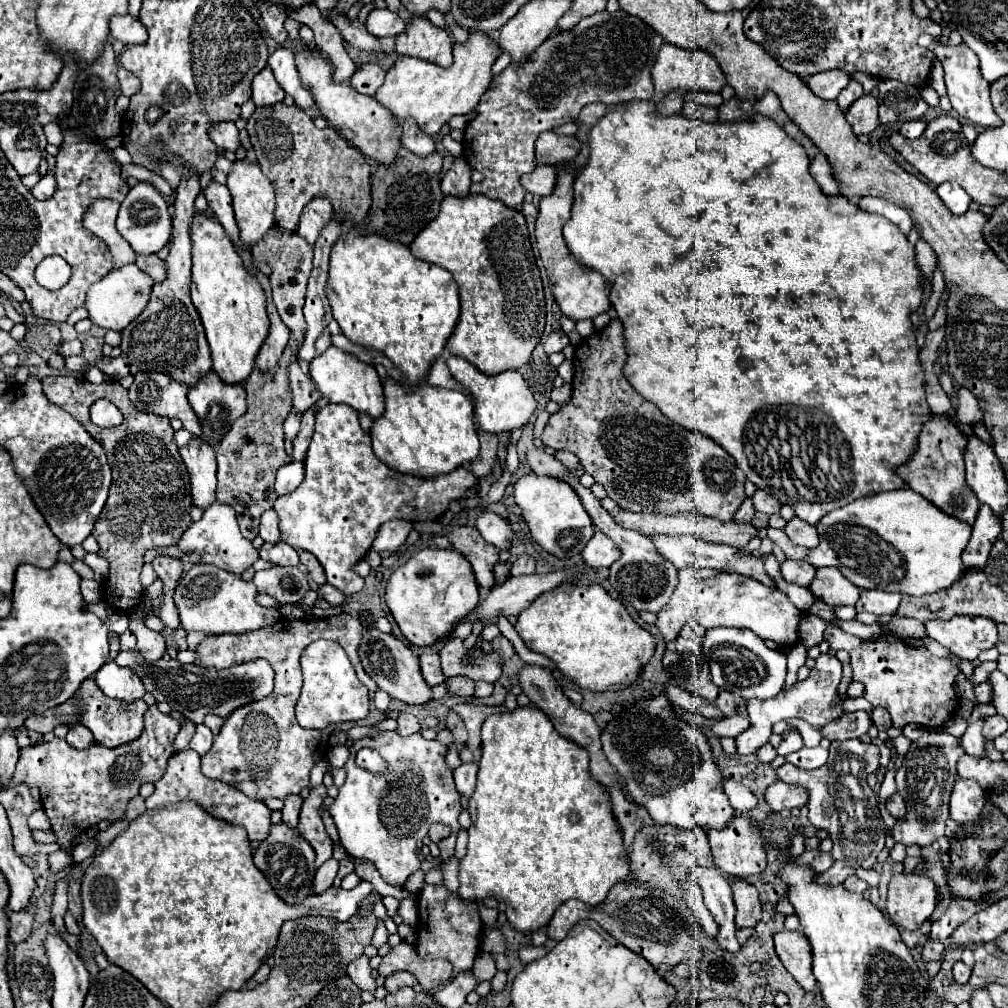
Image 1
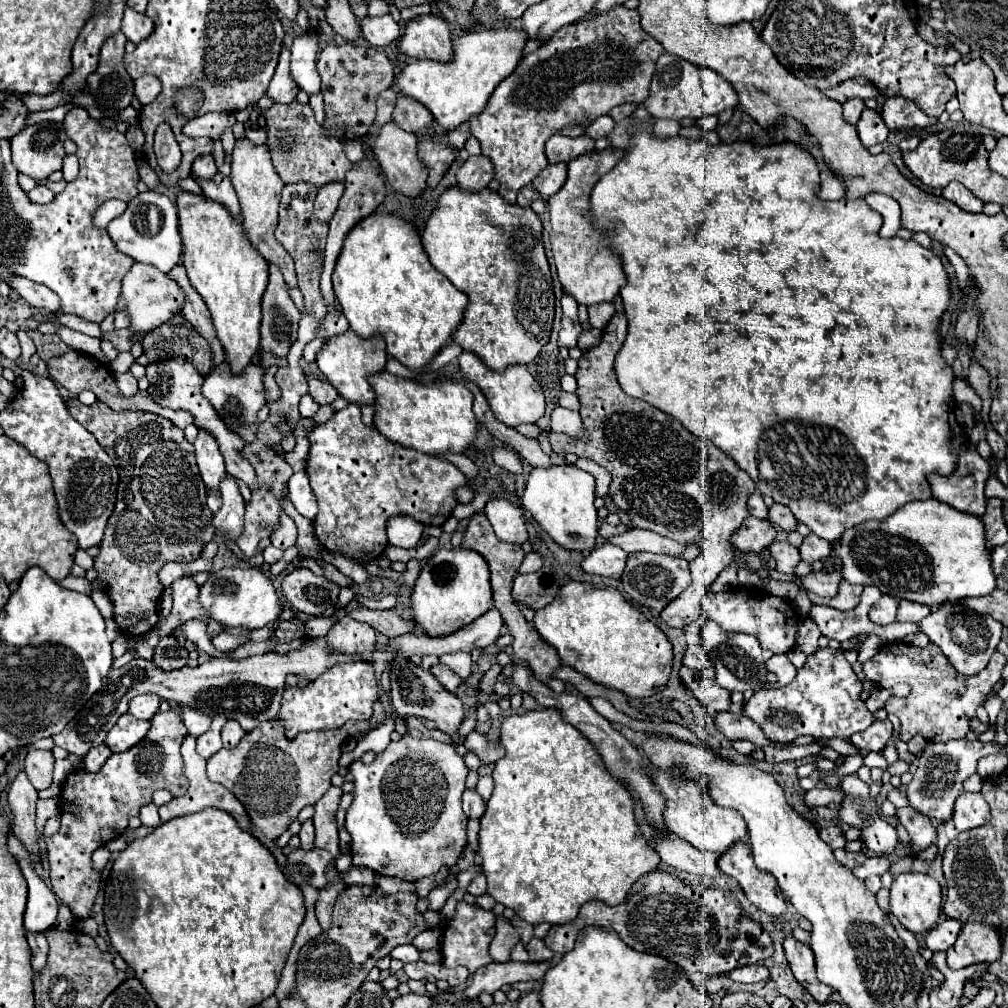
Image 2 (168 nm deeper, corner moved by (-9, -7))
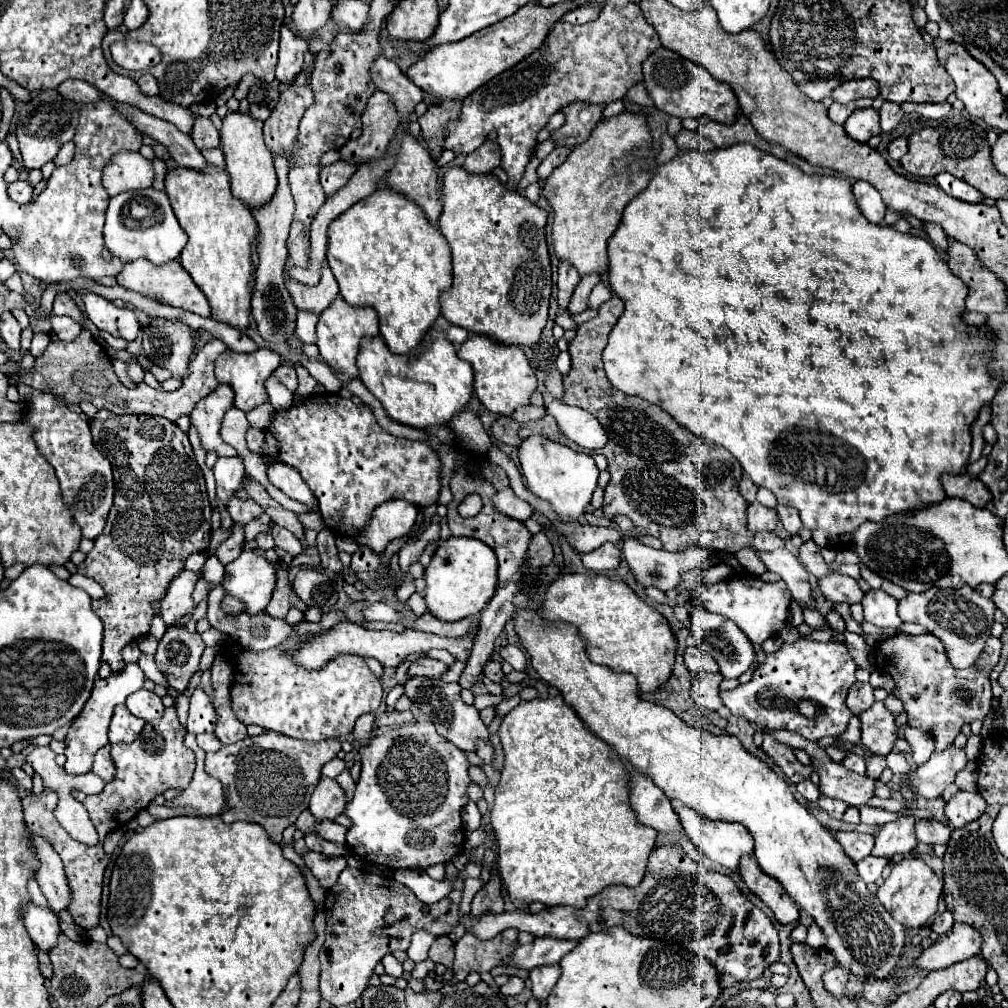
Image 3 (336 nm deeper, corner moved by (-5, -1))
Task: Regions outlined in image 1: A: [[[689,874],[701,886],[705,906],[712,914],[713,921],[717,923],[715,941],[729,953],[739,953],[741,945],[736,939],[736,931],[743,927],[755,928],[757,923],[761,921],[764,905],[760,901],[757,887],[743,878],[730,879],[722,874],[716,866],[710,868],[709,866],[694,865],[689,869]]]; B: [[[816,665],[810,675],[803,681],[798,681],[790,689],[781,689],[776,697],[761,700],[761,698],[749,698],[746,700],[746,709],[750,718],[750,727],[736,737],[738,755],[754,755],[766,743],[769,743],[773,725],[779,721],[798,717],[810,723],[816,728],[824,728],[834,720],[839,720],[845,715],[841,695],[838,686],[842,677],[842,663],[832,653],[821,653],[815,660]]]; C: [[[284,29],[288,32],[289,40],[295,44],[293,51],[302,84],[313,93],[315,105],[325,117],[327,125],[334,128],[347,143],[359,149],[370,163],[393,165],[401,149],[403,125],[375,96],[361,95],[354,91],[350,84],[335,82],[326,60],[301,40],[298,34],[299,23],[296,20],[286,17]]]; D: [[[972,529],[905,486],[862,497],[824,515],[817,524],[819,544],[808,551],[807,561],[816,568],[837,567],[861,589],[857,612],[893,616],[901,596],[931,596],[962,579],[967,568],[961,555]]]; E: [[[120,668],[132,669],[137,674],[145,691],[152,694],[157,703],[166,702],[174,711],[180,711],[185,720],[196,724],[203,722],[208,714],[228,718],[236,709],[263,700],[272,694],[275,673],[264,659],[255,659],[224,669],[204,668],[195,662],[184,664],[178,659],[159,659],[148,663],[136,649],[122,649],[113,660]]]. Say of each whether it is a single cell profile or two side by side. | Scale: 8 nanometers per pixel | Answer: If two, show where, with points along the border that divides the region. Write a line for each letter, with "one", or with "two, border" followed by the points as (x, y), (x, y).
A: two, border (730, 879), (728, 883), (735, 907), (734, 921), (739, 928)
B: one
C: one
D: two, border (861, 590), (879, 589), (887, 592), (897, 592), (900, 596)
E: one

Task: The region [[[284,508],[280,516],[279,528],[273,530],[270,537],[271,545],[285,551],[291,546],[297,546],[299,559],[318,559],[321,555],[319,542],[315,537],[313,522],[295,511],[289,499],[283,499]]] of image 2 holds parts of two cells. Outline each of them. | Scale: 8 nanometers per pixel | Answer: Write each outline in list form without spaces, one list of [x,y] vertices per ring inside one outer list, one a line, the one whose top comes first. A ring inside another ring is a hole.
[[[283,499],[281,504],[284,508],[284,513],[289,515],[293,519],[295,525],[297,525],[298,536],[295,546],[299,550],[299,559],[318,559],[318,556],[321,555],[319,550],[319,542],[315,537],[315,532],[313,529],[313,522],[301,514],[295,511],[293,503],[289,499]]]
[[[283,513],[280,516],[279,528],[273,530],[270,537],[271,545],[285,551],[296,544],[298,529],[293,519]]]

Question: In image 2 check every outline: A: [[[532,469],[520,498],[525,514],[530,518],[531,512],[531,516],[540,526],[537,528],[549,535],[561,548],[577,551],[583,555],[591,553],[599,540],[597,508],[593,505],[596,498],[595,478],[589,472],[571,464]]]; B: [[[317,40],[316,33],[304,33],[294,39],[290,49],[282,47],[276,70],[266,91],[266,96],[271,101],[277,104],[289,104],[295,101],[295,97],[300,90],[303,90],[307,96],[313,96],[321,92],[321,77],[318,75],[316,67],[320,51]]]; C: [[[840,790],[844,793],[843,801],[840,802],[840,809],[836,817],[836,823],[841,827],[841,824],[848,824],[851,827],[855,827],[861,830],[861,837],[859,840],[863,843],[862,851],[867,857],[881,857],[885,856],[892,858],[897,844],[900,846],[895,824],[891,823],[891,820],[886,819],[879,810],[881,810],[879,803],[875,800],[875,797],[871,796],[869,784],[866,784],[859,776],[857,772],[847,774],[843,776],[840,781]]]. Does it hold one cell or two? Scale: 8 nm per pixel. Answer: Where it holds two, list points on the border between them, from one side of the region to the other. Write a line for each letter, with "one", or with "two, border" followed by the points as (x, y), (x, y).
A: one
B: two, border (290, 49), (289, 72), (291, 79), (299, 90)
C: one

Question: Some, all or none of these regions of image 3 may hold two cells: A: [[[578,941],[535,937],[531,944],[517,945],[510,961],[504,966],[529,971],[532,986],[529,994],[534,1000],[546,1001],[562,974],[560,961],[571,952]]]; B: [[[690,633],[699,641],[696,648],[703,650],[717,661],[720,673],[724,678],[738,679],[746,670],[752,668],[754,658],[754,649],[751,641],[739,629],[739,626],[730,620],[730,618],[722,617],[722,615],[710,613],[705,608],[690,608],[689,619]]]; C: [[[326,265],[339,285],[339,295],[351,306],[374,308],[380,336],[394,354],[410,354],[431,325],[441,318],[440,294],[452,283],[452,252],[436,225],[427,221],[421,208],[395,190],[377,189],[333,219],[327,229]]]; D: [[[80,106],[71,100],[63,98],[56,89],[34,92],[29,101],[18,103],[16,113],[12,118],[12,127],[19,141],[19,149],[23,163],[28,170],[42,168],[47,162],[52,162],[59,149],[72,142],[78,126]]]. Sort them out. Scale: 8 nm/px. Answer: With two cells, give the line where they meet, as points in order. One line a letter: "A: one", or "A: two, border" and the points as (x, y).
A: two, border (559, 963), (536, 965), (529, 971)
B: one
C: one
D: one

